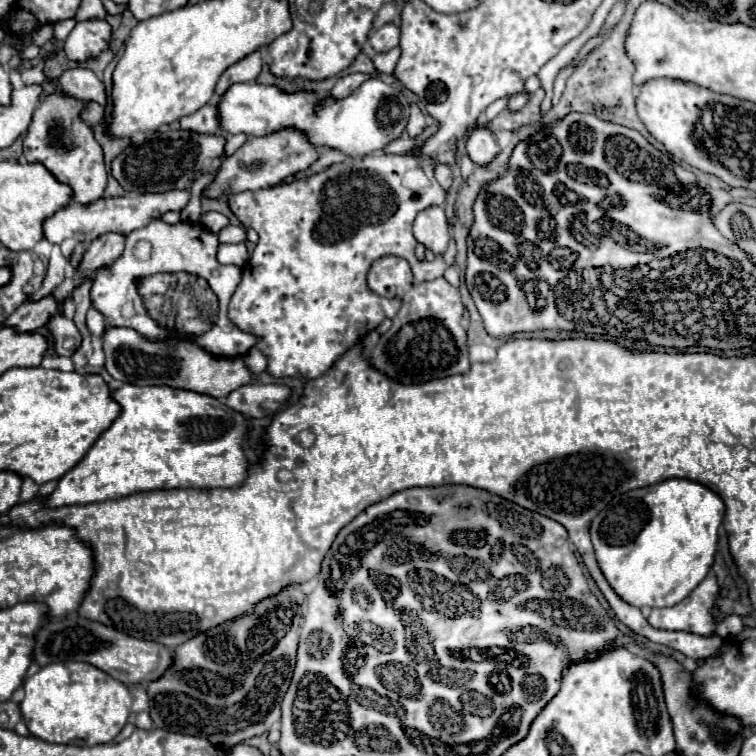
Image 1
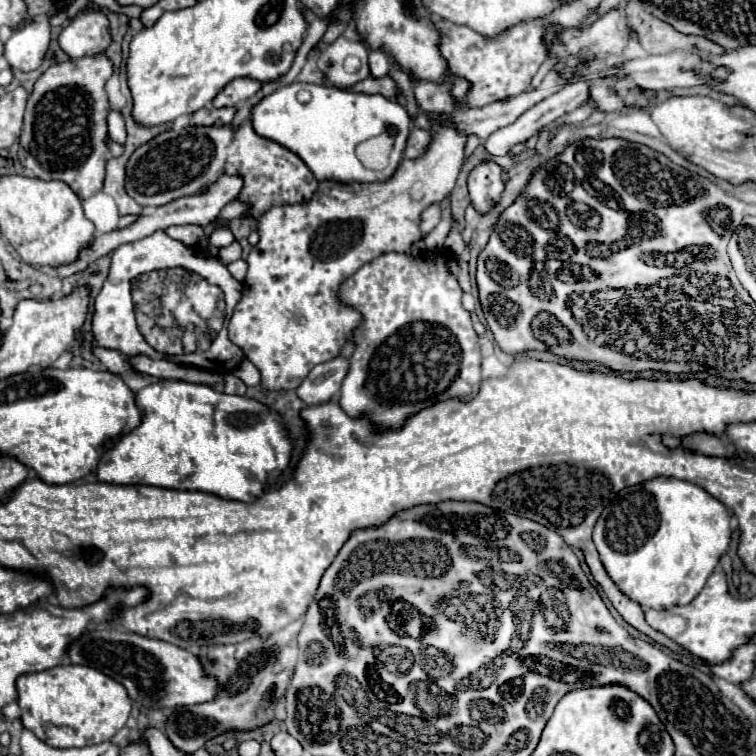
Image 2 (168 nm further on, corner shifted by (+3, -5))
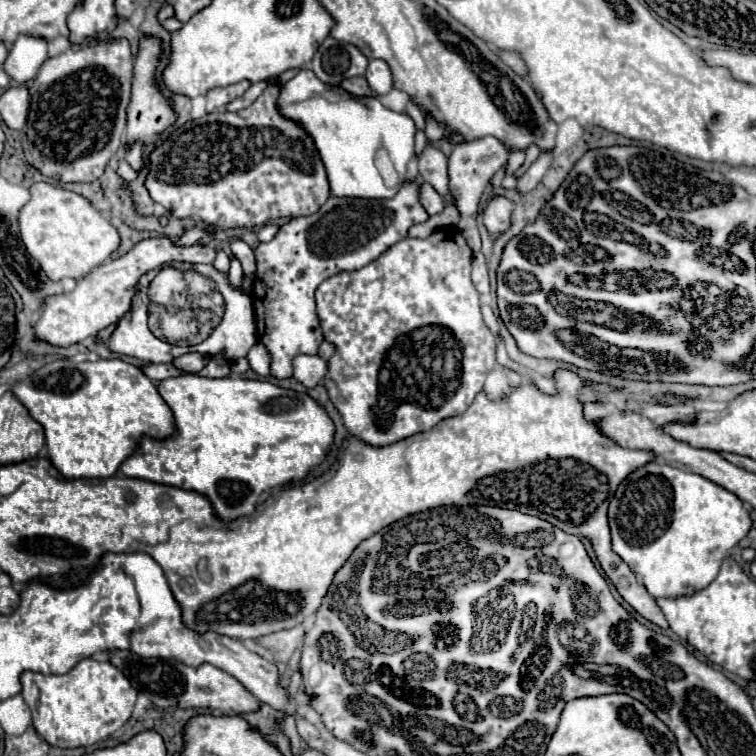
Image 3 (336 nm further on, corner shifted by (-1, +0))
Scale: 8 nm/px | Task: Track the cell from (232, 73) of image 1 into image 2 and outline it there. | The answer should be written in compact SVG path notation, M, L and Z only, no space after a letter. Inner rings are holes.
M237 78L233 82L229 82L211 102L215 108L223 108L223 106L237 106L241 102L245 102L247 98L251 98L257 90L261 88L261 82L253 82L251 78Z

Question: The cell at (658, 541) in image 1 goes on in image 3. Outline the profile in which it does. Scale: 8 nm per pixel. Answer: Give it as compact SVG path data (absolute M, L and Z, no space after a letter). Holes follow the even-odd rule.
M647 463L633 471L609 503L613 551L639 577L653 599L685 597L709 585L729 551L751 529L749 513L737 495L713 481L671 467Z

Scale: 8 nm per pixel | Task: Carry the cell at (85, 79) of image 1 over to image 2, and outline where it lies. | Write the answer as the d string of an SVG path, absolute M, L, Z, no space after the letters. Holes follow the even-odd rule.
M111 110L111 114L109 114L109 136L111 136L113 142L117 142L117 144L121 144L121 146L125 144L125 138L127 138L125 122L123 122L121 114L115 112L115 110Z

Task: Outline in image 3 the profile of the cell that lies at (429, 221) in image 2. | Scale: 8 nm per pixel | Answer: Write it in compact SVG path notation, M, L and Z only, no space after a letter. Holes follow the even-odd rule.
M421 183L421 205L425 207L425 211L429 215L437 215L443 211L445 203L441 199L441 195L429 185L429 183Z

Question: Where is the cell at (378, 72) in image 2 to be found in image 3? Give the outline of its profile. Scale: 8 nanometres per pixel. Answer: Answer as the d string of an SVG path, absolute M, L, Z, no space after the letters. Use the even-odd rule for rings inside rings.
M371 59L369 61L369 67L367 67L367 73L365 73L365 79L367 83L379 93L379 95L387 95L393 87L393 81L391 81L391 69L385 61L381 59Z

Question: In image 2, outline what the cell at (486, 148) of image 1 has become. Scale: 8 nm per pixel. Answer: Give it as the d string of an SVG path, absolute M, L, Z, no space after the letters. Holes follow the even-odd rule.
M485 162L477 166L469 176L471 204L479 214L489 214L491 208L501 200L503 194L501 168L495 162Z

